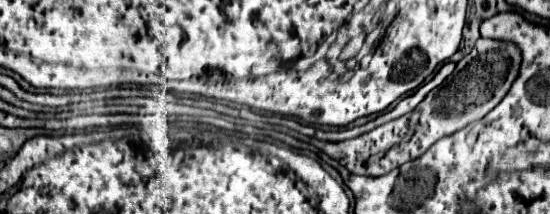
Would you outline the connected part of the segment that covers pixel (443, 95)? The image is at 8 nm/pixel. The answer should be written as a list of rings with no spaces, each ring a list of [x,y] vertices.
[[[478,39],[468,55],[464,55],[458,63],[454,73],[436,89],[432,89],[414,111],[388,121],[376,127],[370,133],[364,133],[356,139],[340,141],[340,143],[326,143],[309,137],[312,143],[322,149],[328,157],[336,159],[342,167],[346,167],[354,175],[386,175],[392,169],[400,167],[406,161],[418,159],[424,149],[436,143],[440,137],[446,137],[472,121],[482,119],[488,111],[492,111],[508,93],[510,85],[518,77],[520,71],[520,49],[510,41],[498,39]]]

